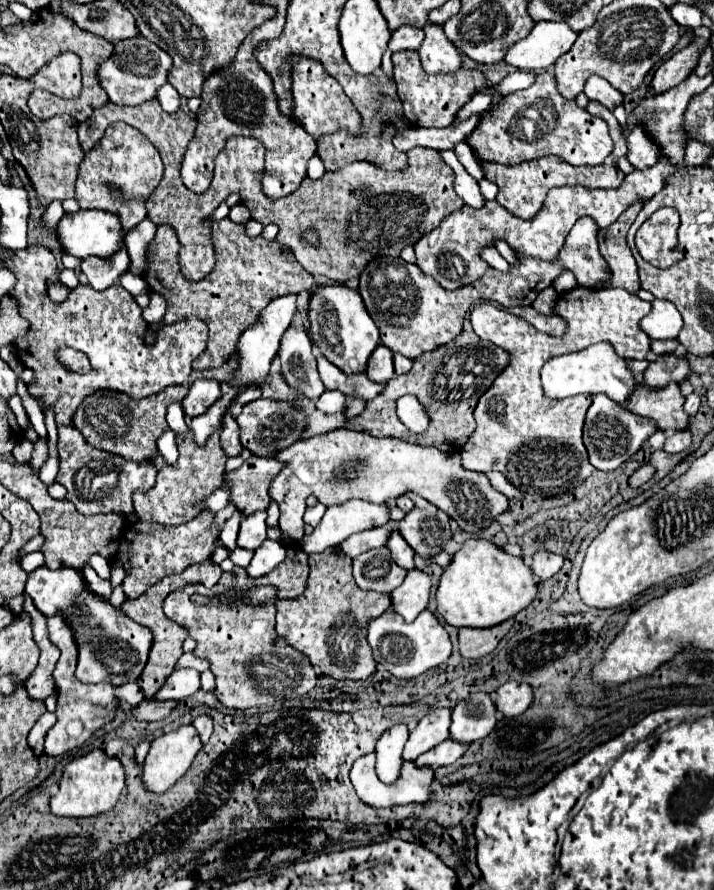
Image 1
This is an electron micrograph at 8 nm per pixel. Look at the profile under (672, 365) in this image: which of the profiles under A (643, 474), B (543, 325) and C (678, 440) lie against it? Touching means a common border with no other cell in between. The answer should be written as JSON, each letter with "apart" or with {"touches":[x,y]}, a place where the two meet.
{"A":"apart","B":"apart","C":"apart"}

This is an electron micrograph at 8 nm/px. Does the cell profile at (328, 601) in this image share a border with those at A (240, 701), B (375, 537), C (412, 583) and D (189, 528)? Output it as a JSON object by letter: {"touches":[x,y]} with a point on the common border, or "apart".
{"A":{"touches":[281,636]},"B":{"touches":[344,553]},"C":{"touches":[390,600]},"D":"apart"}

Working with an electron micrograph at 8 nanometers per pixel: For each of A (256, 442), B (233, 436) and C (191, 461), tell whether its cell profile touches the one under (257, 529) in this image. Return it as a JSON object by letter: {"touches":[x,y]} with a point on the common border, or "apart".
{"A":"apart","B":"apart","C":"apart"}

